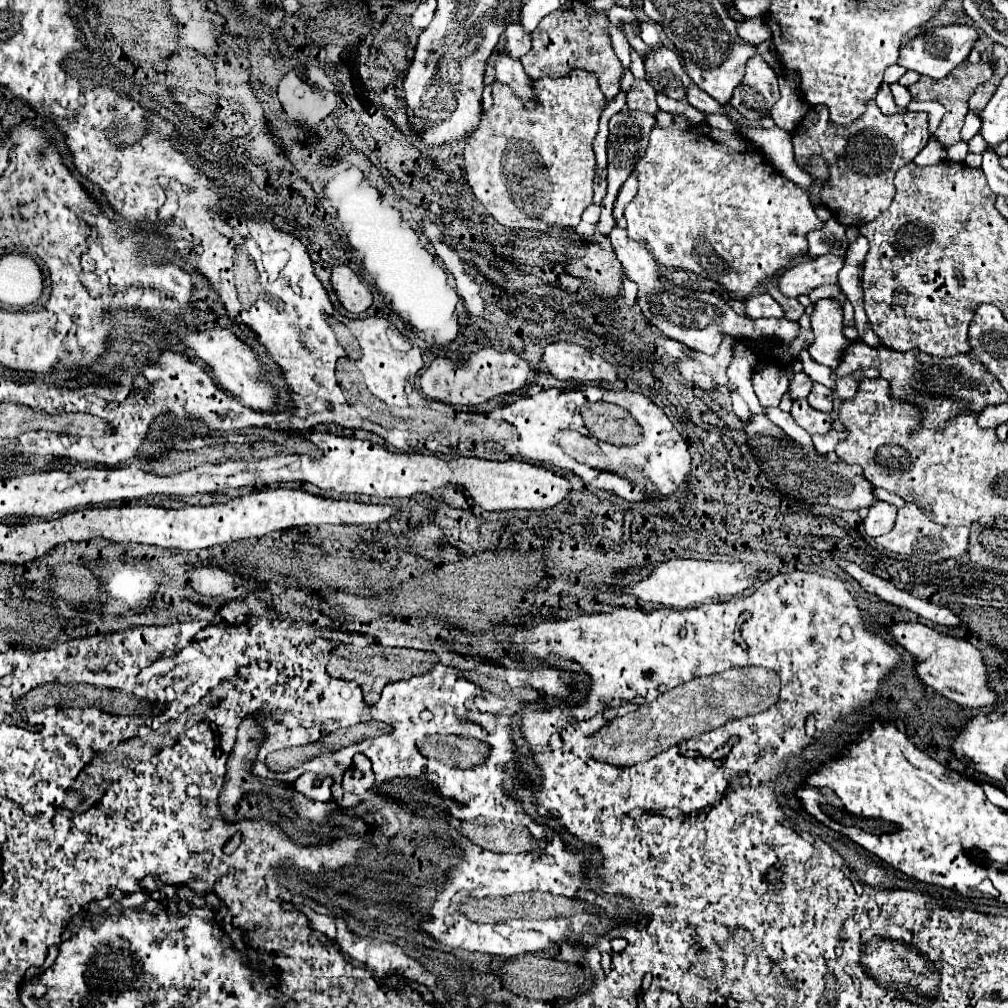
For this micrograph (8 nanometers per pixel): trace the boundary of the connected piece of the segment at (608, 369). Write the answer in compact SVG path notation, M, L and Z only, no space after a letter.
M550 342L544 350L544 364L560 380L578 380L582 384L614 384L618 370L600 354L572 342Z

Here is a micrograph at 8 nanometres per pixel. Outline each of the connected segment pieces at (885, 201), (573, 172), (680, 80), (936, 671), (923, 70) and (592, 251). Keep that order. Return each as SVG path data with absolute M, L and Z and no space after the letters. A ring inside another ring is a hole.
M868 100L864 114L844 130L828 120L828 108L820 104L808 110L806 118L796 128L792 142L796 164L800 168L808 164L808 156L824 156L830 168L830 180L824 184L820 200L834 218L844 226L864 226L890 206L894 198L894 174L898 168L912 162L928 144L928 118L924 112L900 112L888 116L880 112L874 100ZM840 130L844 132L842 136L838 136Z
M572 70L564 78L534 80L538 108L532 112L522 108L520 98L516 98L508 86L494 82L492 88L494 104L482 114L482 122L468 138L464 150L464 174L476 198L506 228L538 228L540 224L578 226L582 212L592 202L592 180L596 174L592 142L598 132L600 114L608 102L598 88L596 76L588 70Z
M668 48L652 50L646 58L646 80L656 92L664 92L668 98L686 102L690 76L684 72L682 60Z
M910 622L892 624L890 632L900 646L904 646L908 652L912 652L918 658L916 674L922 678L926 686L934 688L938 694L968 708L984 708L998 704L998 694L990 688L992 668L984 662L982 652L976 646L972 646L966 638L954 638L936 632L926 624L910 624Z
M952 24L946 28L934 28L928 30L926 34L916 36L910 40L898 58L898 64L904 66L906 70L914 70L918 74L926 74L932 78L944 78L952 68L956 68L960 62L964 62L974 48L974 42L978 40L978 32L974 26L962 26L962 24Z
M600 232L590 238L590 246L586 248L584 256L574 260L568 266L568 272L586 280L586 288L594 290L606 302L620 292L624 280L622 264L618 262L610 240Z

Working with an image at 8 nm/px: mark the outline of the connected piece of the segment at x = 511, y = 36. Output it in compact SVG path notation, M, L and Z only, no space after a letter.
M520 24L508 26L504 34L506 34L506 52L512 58L520 60L530 50L530 36L524 34L524 30L522 30Z

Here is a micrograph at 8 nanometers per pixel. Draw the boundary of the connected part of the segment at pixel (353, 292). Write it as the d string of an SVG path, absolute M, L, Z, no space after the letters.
M334 266L332 270L332 284L338 294L340 304L354 314L364 312L372 304L372 292L360 282L360 278L354 274L348 266Z

